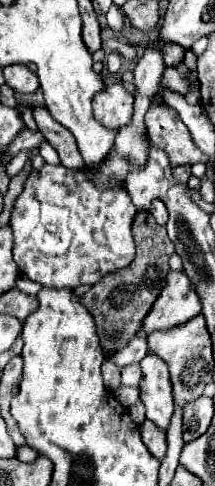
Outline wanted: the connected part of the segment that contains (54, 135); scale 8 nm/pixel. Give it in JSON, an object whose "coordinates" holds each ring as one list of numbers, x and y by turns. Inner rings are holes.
{"coordinates":[[34,107,32,113,34,113,34,119,38,123,40,133,58,151,62,165,68,167,68,169,82,169,84,161,82,161,82,155,78,153,78,147,76,147,76,141,74,141,72,133,66,127,58,125,58,121,54,121,50,117,46,107]]}

